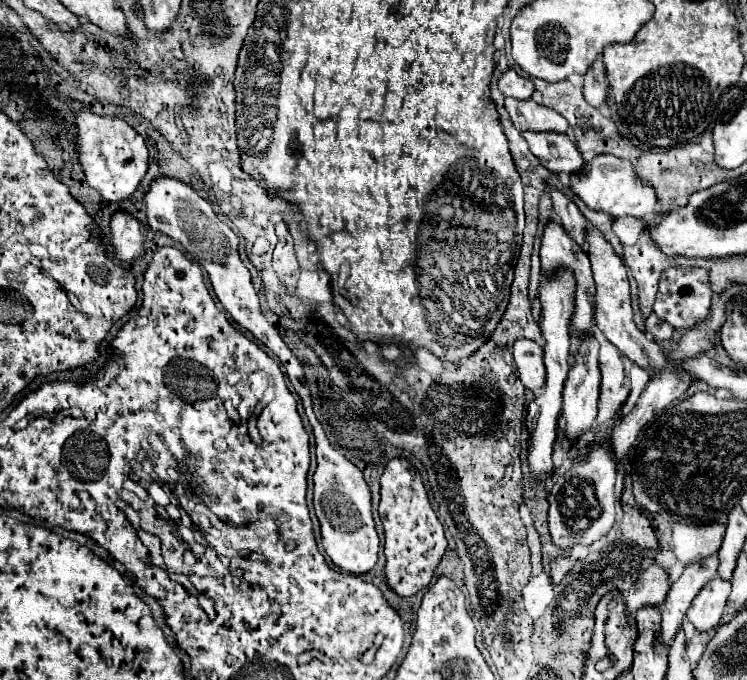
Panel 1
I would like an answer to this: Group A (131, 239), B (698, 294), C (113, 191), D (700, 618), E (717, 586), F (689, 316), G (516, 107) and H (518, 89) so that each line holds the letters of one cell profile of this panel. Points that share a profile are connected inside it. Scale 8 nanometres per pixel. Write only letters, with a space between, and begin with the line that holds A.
A
B F
C
D E
G
H

